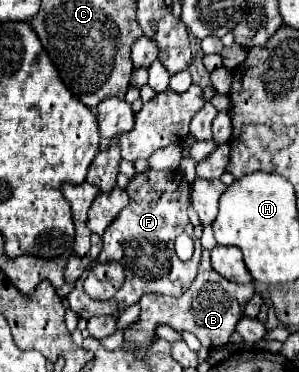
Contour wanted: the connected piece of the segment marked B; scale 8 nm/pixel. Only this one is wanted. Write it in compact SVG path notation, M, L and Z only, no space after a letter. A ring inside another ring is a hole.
M202 250L202 260L198 266L198 276L192 282L192 294L186 292L180 298L146 294L140 300L140 316L124 330L124 348L144 348L152 346L156 340L156 328L160 324L168 324L178 332L192 332L202 342L204 348L218 348L230 342L238 320L244 314L244 306L254 296L254 284L234 284L224 280L210 266L210 252Z

